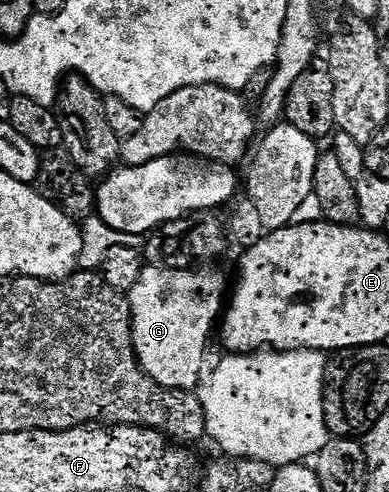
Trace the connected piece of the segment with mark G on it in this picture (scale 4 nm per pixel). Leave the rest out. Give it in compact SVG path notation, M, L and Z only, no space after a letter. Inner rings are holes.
M150 263L131 287L128 300L134 354L142 370L169 389L197 390L204 377L202 360L206 357L206 340L224 309L221 279L210 267L171 269Z

